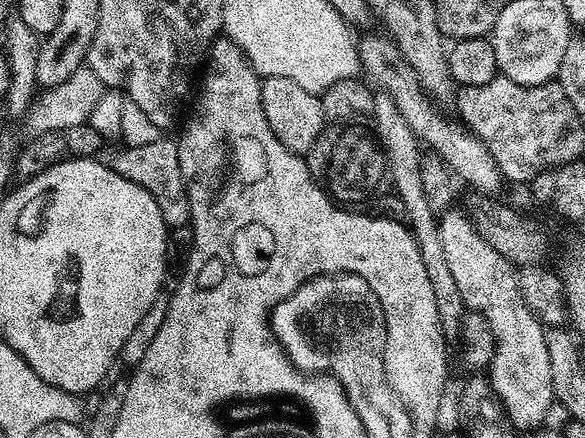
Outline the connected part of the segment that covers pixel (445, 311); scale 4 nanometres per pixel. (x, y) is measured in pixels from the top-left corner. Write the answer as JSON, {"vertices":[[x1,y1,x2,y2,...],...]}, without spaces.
{"vertices":[[378,92,374,95,374,114,372,117,374,132,385,153,388,165,388,174,394,182,394,192,404,202,407,223,410,225,414,240,421,252,421,261,428,271,429,282,432,283,433,294,436,296,437,314,441,322,442,333,445,339,459,339,463,331,463,318,466,307,463,296,453,281,452,272,445,261,444,242,439,237,440,226,436,214,427,205,423,192,421,176,421,153,418,154,415,143,418,140,415,133,409,128,403,118,403,114,395,105,393,97,385,92]]}

